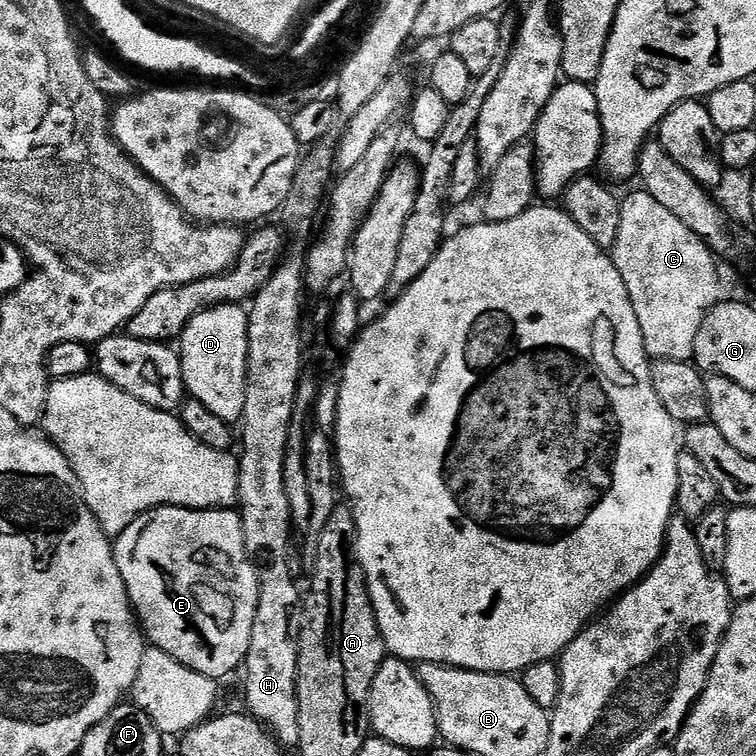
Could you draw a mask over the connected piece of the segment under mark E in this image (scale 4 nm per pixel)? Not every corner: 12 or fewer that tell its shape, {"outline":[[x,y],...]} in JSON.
{"outline":[[152,509],[120,573],[151,647],[217,682],[258,588],[239,511]]}

